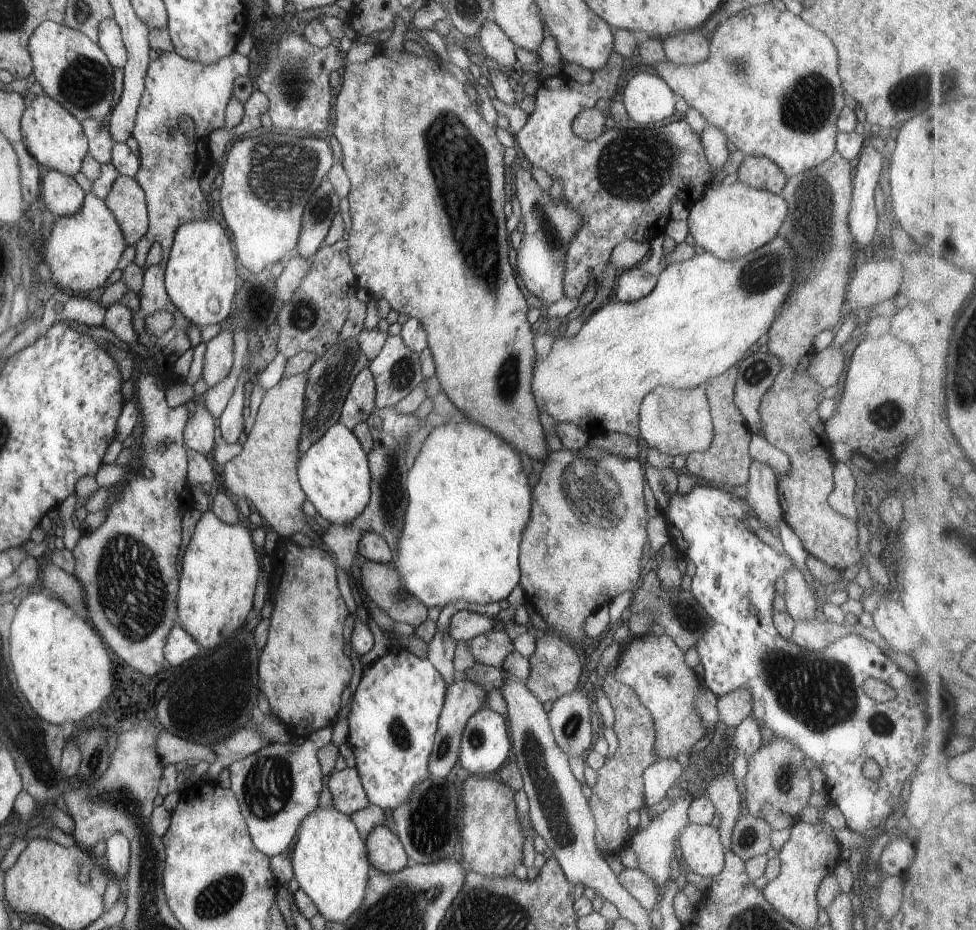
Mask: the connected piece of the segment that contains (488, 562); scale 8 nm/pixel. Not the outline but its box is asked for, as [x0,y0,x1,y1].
[391,421,532,608]

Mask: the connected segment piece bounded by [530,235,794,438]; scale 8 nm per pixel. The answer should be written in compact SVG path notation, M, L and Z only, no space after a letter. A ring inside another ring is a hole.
M777 235L761 248L729 261L715 258L709 252L695 254L691 258L668 263L659 273L653 290L639 300L624 303L610 296L605 304L601 304L597 310L591 313L589 320L583 322L579 332L573 338L567 340L567 338L561 336L558 340L553 341L545 360L536 361L535 359L530 387L536 405L543 408L555 422L567 421L574 424L588 437L600 434L601 431L611 430L611 432L621 432L621 434L628 434L631 438L637 438L639 434L638 408L647 391L661 385L674 389L684 389L693 388L701 383L704 384L707 379L715 378L730 366L737 365L743 358L743 354L749 350L749 346L755 343L759 336L767 332L773 319L782 310L787 292L790 292L794 283L794 250L791 250L789 243L785 244L785 242L787 242L785 238Z

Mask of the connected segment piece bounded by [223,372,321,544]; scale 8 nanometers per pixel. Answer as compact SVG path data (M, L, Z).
M306 372L282 376L273 387L265 389L241 452L223 465L223 484L231 494L247 500L252 510L263 516L279 536L288 539L293 532L301 532L321 544L319 536L305 524L306 518L303 518L301 504L306 496L297 476L300 457L297 443L304 409L306 380Z

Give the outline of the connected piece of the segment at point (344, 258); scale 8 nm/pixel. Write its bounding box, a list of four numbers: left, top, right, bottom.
[276,239,366,358]

